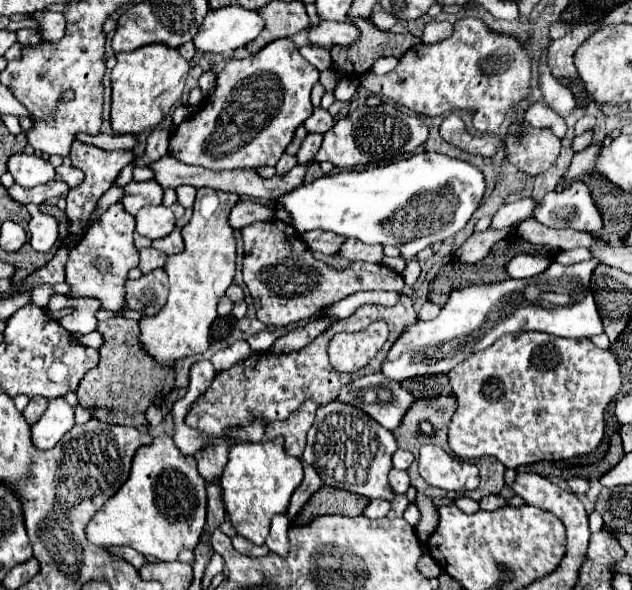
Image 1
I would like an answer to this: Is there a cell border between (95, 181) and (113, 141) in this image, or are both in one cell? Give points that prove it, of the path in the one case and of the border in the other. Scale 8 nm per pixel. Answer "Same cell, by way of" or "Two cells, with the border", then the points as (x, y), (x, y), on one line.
Two cells, with the border (75, 141), (83, 142), (84, 144), (89, 144), (95, 146), (96, 148), (101, 148), (102, 150), (107, 151), (121, 149), (133, 150)

